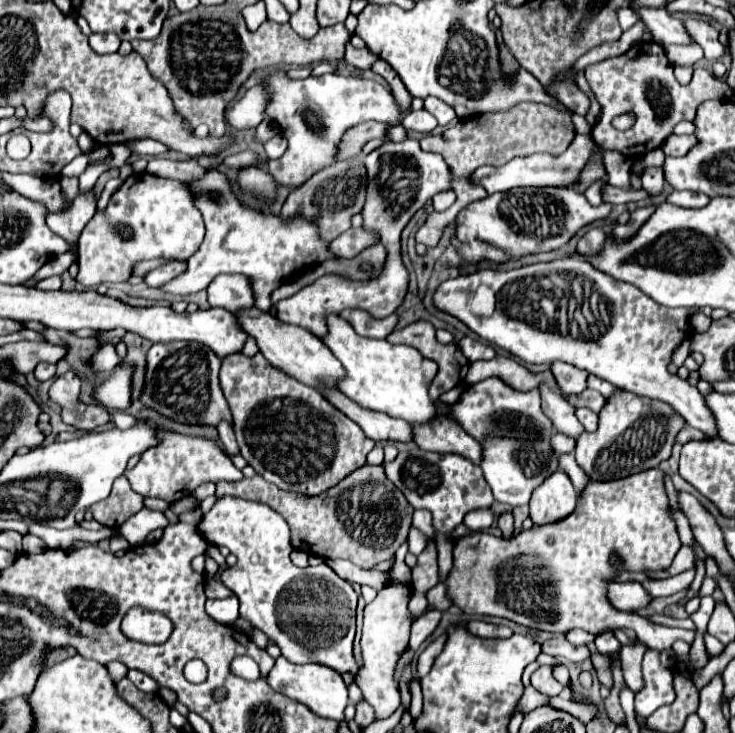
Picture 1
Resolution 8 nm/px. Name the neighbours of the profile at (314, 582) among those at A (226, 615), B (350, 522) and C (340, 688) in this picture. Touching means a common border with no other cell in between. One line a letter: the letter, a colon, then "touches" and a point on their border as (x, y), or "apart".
A: touches (238, 605)
B: touches (269, 507)
C: touches (311, 662)

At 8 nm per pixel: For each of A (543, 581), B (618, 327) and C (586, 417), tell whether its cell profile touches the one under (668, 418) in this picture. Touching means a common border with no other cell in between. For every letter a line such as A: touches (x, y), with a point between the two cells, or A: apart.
A: touches (623, 477)
B: touches (657, 399)
C: touches (597, 425)

